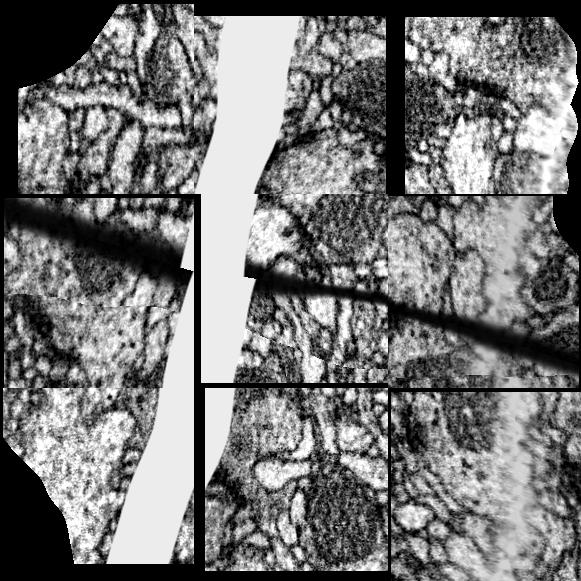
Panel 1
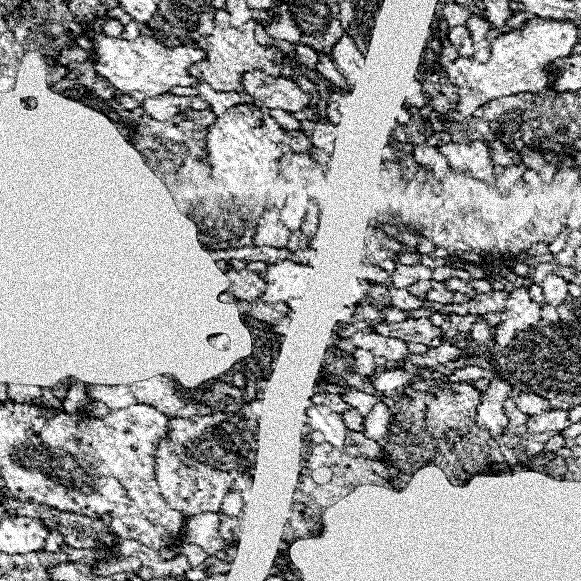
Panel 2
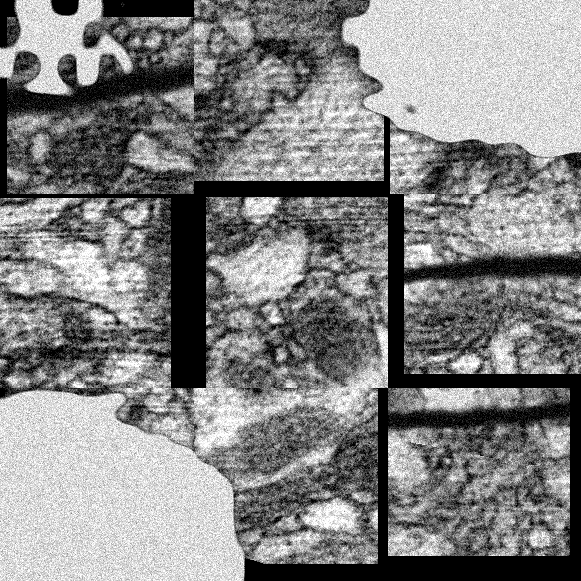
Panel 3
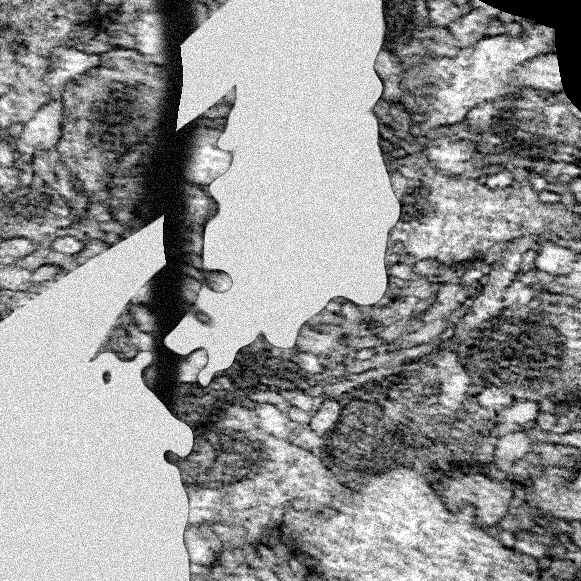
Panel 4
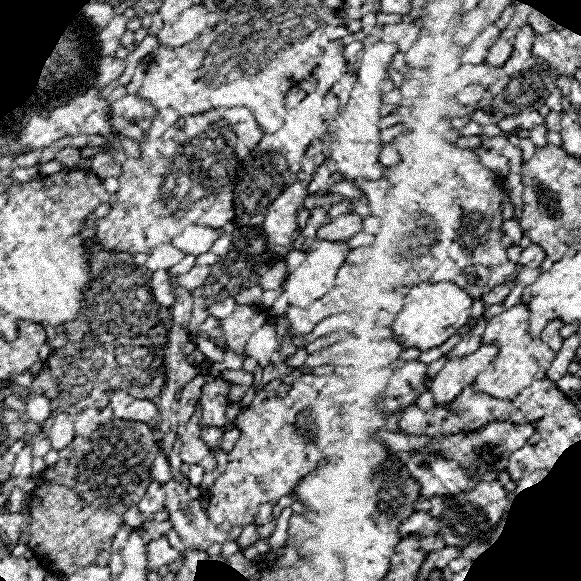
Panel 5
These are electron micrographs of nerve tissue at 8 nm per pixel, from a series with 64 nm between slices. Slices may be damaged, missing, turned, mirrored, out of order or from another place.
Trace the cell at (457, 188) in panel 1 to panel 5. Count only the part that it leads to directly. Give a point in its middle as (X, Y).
(571, 290)

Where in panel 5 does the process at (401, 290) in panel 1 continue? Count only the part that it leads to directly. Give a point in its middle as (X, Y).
(432, 313)

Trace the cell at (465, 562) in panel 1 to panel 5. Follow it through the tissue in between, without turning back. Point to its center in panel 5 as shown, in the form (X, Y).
(160, 553)

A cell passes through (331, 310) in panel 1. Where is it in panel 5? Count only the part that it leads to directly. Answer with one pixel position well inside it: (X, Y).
(313, 277)

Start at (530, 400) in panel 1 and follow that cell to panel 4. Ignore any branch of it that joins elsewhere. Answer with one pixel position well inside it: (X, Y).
(457, 159)

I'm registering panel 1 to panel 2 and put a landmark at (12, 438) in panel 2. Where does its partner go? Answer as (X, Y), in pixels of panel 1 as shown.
(29, 127)

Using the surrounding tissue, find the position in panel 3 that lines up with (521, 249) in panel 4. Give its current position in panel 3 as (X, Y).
(457, 248)

